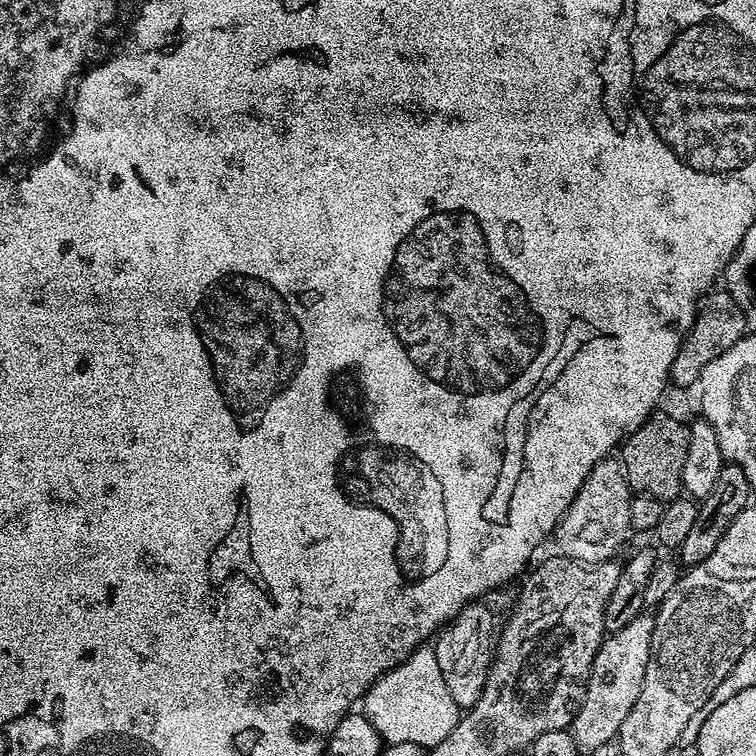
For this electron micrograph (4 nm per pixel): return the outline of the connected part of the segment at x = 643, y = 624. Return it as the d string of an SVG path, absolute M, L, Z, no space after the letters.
M641 614L634 618L622 630L611 633L592 663L592 673L580 699L580 708L572 720L571 733L581 753L588 754L603 744L617 739L622 722L626 722L626 714L638 702L638 694L642 690L642 678L646 678L646 666L650 662L650 646L654 634L655 619L651 615Z

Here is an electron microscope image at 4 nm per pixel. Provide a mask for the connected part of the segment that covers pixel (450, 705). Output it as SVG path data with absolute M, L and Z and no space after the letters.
M421 646L407 656L397 668L378 677L362 697L362 713L374 726L384 744L414 742L425 750L438 746L458 726L462 709L450 698L442 670L438 666L436 649Z

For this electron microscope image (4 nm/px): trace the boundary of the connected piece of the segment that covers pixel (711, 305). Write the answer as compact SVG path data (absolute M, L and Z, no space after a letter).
M709 290L704 297L696 304L696 317L690 326L690 330L684 335L684 341L680 347L680 352L674 354L674 366L670 377L673 385L680 388L688 388L699 385L702 370L718 358L718 354L726 354L734 342L738 342L749 331L748 323L744 317L744 312L730 298L730 294L723 290Z

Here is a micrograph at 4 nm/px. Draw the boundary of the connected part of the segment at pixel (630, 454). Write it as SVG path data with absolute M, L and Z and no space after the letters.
M663 410L649 416L648 421L641 428L634 430L619 445L618 459L624 467L624 473L628 479L628 485L633 493L658 498L665 502L677 499L682 492L682 466L686 462L686 446L690 446L689 425L683 424L676 416L667 416Z

